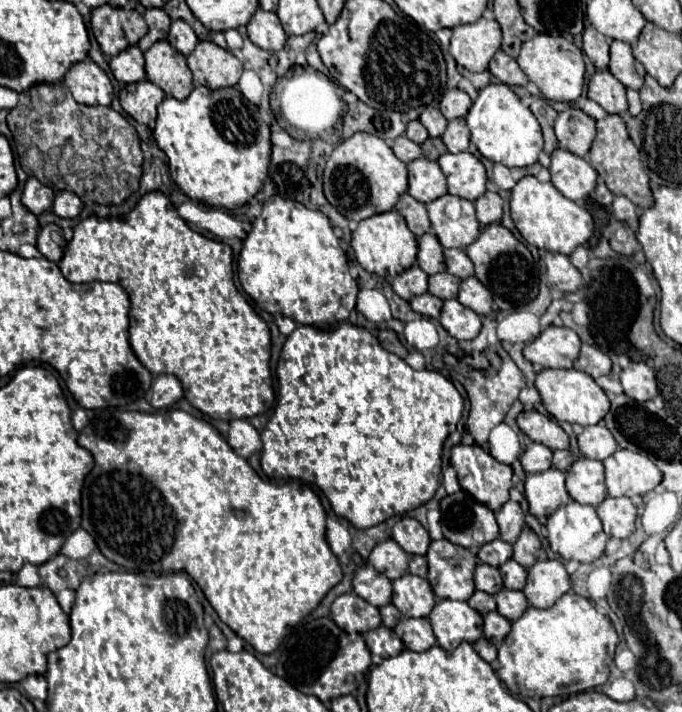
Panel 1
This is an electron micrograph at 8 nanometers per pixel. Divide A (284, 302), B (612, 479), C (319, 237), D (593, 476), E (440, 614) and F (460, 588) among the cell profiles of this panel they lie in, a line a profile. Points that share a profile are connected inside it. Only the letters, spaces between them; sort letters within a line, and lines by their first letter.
A C
B
D
E
F

